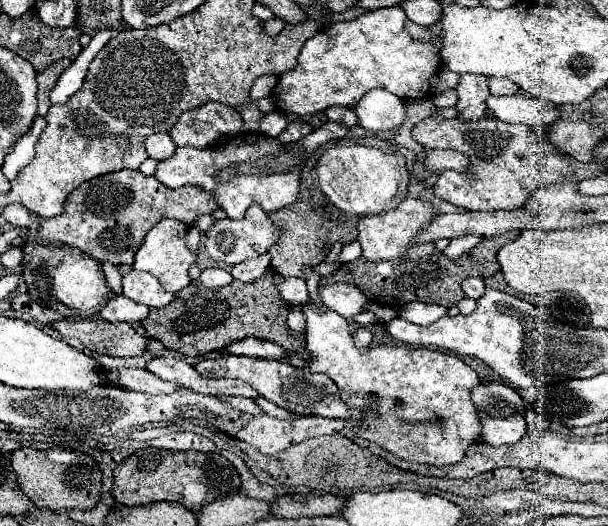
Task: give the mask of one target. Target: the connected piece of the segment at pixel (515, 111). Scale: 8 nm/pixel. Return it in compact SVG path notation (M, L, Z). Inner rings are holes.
M510 95L510 97L494 97L486 99L486 107L504 123L522 123L530 127L552 125L558 121L558 107L550 101L526 97L526 95Z

